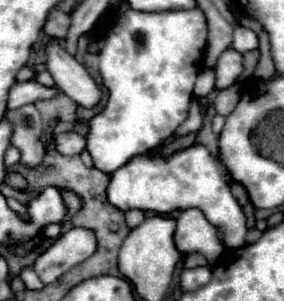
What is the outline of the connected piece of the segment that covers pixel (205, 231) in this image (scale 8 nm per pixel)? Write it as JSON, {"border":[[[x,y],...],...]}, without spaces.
{"border":[[[197,207],[181,211],[177,217],[175,229],[175,243],[183,255],[201,253],[213,265],[217,257],[223,253],[223,243],[217,239],[217,229],[205,219],[203,211]]]}

